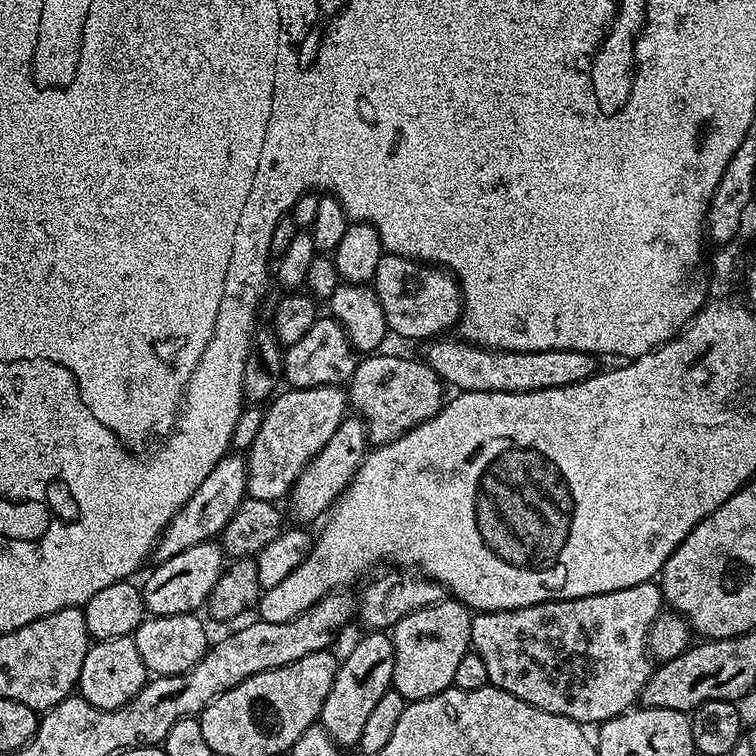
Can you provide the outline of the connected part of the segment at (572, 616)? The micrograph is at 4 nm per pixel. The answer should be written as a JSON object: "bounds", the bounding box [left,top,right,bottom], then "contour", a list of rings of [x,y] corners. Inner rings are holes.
{"bounds":[470,582,661,726],"contour":[[[649,582],[638,586],[630,586],[626,590],[594,594],[577,600],[551,600],[534,606],[515,608],[509,612],[481,612],[472,617],[472,643],[470,648],[471,651],[476,652],[482,658],[482,662],[486,666],[488,683],[491,687],[506,690],[506,694],[514,694],[514,698],[522,698],[522,702],[526,702],[538,710],[546,710],[550,714],[558,714],[562,718],[570,718],[582,726],[589,726],[588,724],[599,726],[605,720],[612,720],[616,716],[624,715],[641,699],[643,690],[648,685],[648,680],[654,671],[654,661],[648,655],[646,647],[648,631],[654,622],[654,618],[658,618],[661,610],[660,585],[656,582]]]}

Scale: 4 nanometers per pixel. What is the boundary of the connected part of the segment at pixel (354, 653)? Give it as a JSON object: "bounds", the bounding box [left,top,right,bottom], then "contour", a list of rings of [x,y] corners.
{"bounds":[318,630,394,749],"contour":[[[372,630],[364,635],[368,636],[362,637],[337,667],[334,686],[330,686],[330,694],[326,694],[326,702],[320,711],[318,722],[341,749],[355,749],[359,745],[370,710],[374,710],[378,698],[392,688],[394,646],[391,635],[384,630]]]}

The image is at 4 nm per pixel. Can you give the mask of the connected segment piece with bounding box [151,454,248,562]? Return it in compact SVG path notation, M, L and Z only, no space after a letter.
M229 454L221 458L214 466L212 473L190 494L190 498L174 518L164 528L156 547L152 549L151 559L159 562L174 558L174 554L182 554L182 550L190 550L190 546L198 546L215 541L220 531L227 526L230 518L234 518L234 510L246 499L248 486L248 470L243 455Z

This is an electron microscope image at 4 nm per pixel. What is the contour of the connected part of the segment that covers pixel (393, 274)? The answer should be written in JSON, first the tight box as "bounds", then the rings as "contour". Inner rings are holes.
{"bounds":[374,254,464,341],"contour":[[[395,254],[383,257],[376,271],[374,287],[384,308],[389,333],[404,340],[431,341],[447,328],[455,329],[462,319],[464,298],[457,277],[440,266],[423,268],[412,258]]]}

